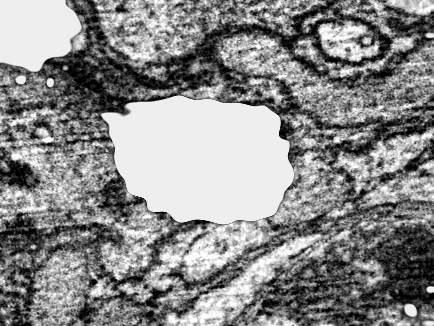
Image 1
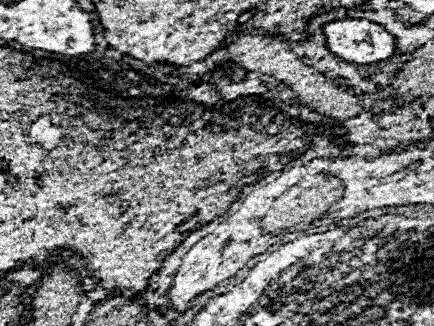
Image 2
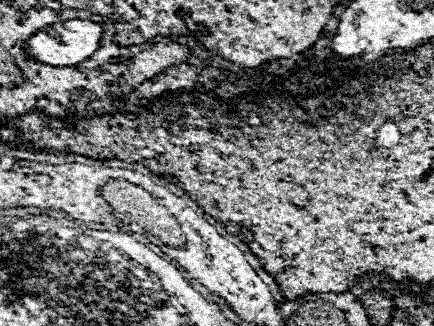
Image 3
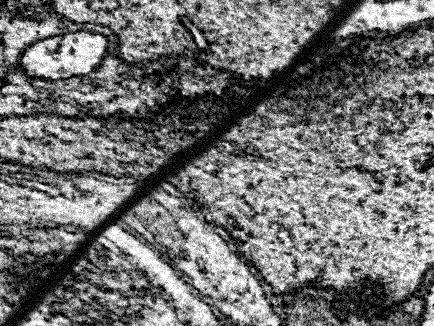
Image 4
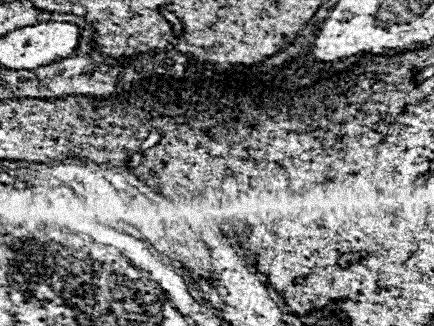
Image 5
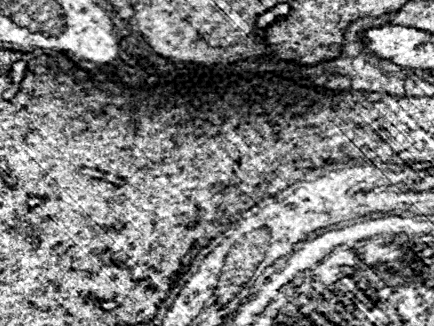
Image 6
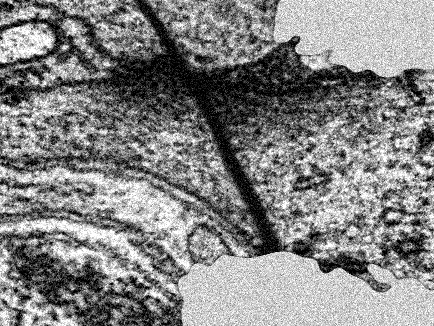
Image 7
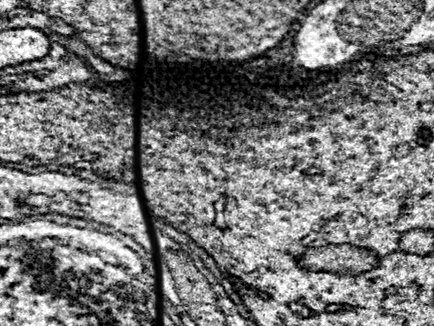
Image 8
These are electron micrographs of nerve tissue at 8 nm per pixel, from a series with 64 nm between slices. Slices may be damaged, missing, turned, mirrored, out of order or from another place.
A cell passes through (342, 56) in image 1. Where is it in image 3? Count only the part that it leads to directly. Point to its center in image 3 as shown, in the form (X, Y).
(63, 44)

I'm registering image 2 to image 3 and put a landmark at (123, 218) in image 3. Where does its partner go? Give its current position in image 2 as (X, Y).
(310, 218)

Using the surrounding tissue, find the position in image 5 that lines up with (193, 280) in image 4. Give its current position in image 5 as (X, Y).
(205, 287)

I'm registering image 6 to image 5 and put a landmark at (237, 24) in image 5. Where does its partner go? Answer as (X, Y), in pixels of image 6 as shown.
(190, 24)

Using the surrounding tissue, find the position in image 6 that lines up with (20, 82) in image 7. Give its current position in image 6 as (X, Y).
(422, 87)

